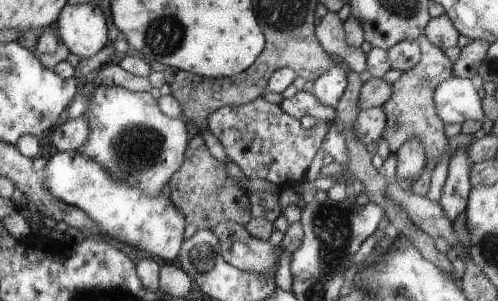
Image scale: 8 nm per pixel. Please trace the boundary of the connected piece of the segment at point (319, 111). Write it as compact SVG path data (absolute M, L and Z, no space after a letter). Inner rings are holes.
M309 89L296 93L290 99L284 98L280 105L290 116L295 116L298 120L308 114L314 116L315 120L326 120L332 123L337 114L335 109L322 104Z

